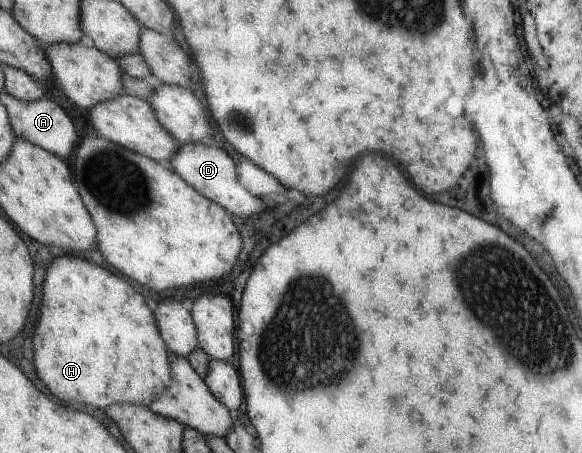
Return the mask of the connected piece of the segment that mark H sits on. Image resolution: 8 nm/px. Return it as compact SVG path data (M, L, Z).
M58 256L48 270L42 300L40 322L34 336L36 368L40 378L60 400L82 402L96 408L106 408L116 402L148 404L152 396L162 394L171 382L166 344L156 330L154 316L144 298L118 274L82 256Z

